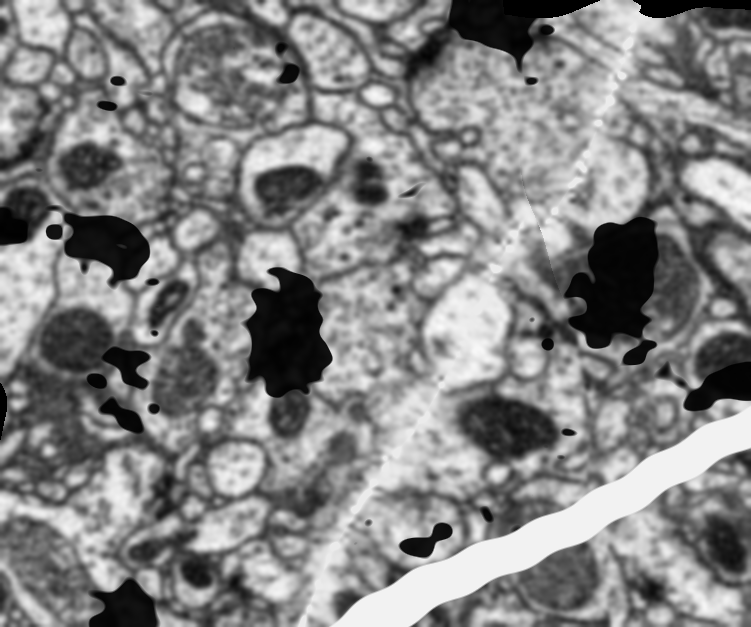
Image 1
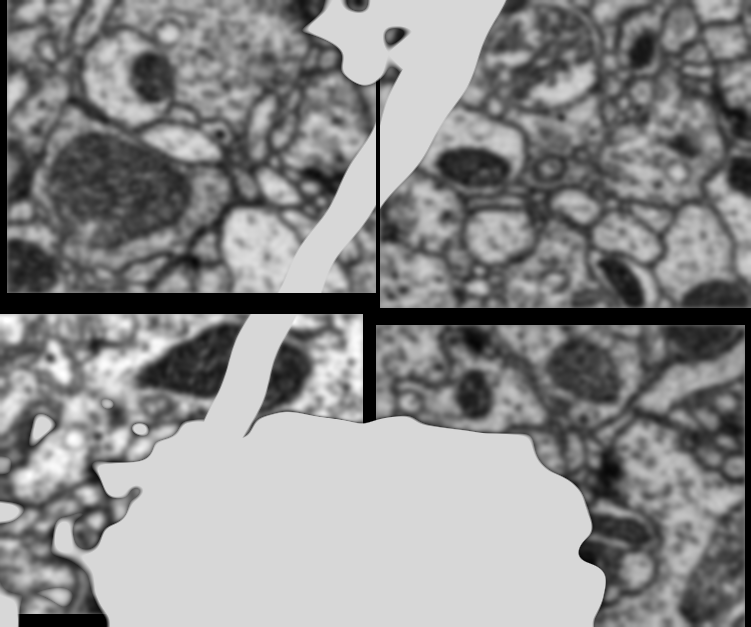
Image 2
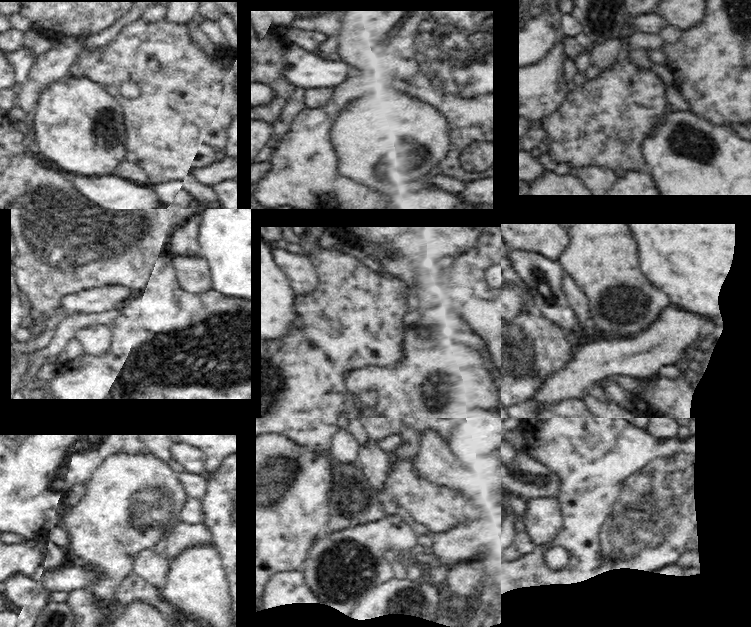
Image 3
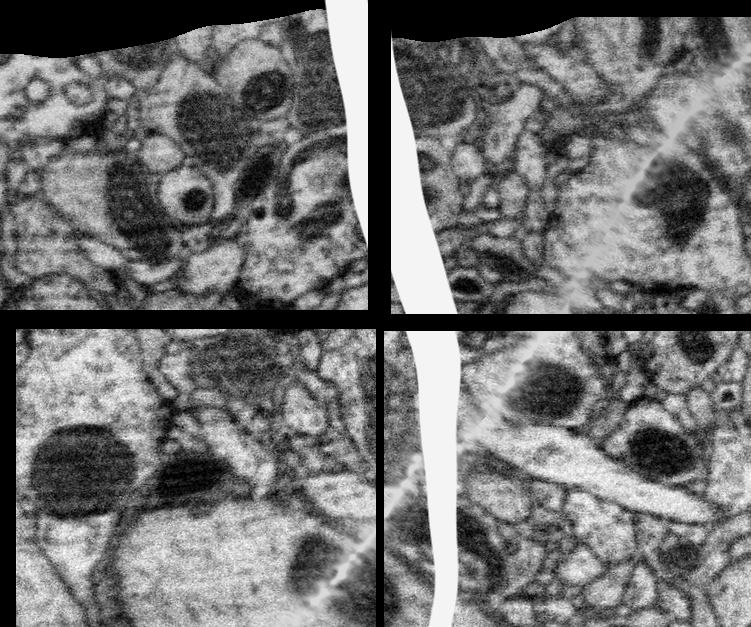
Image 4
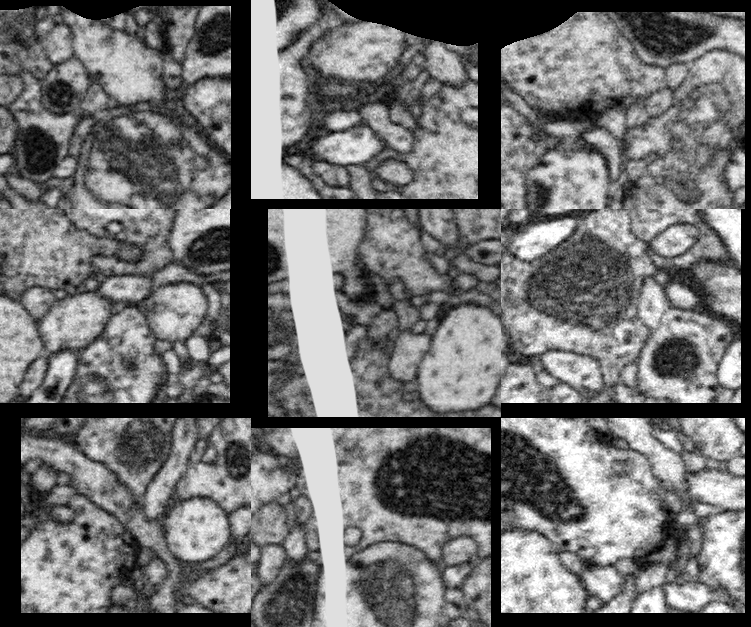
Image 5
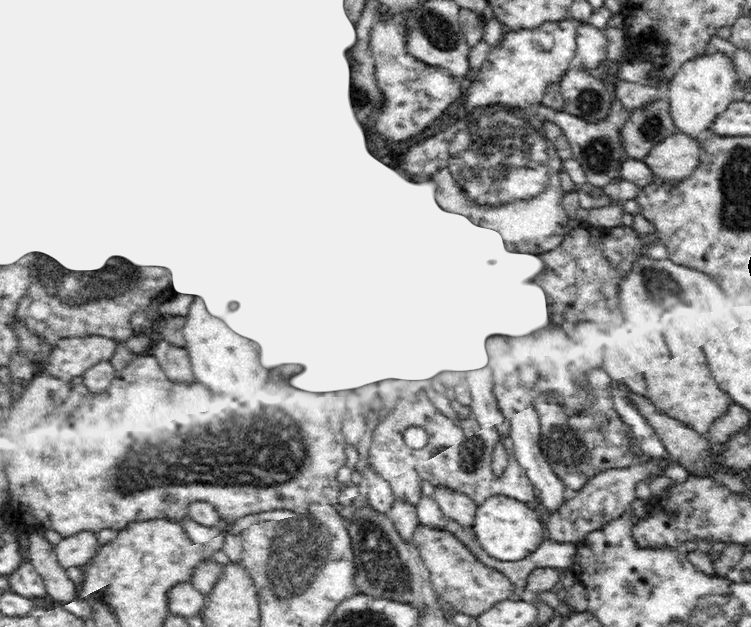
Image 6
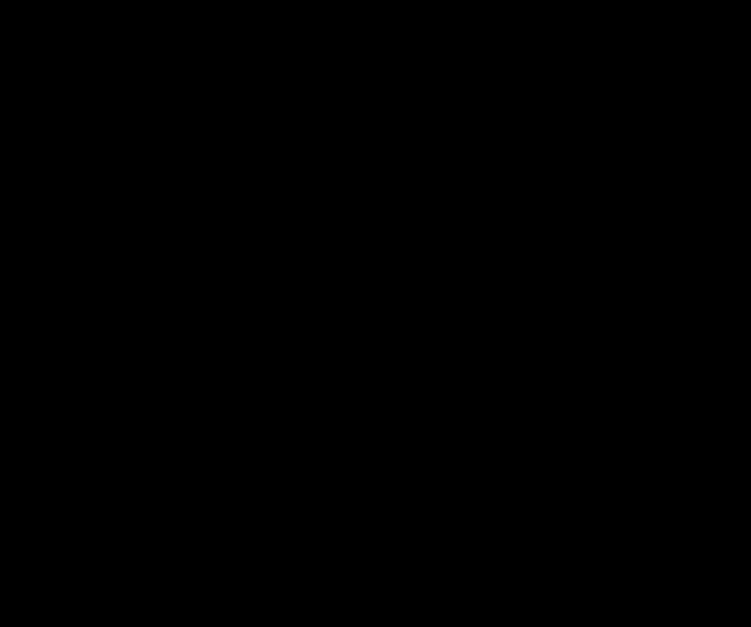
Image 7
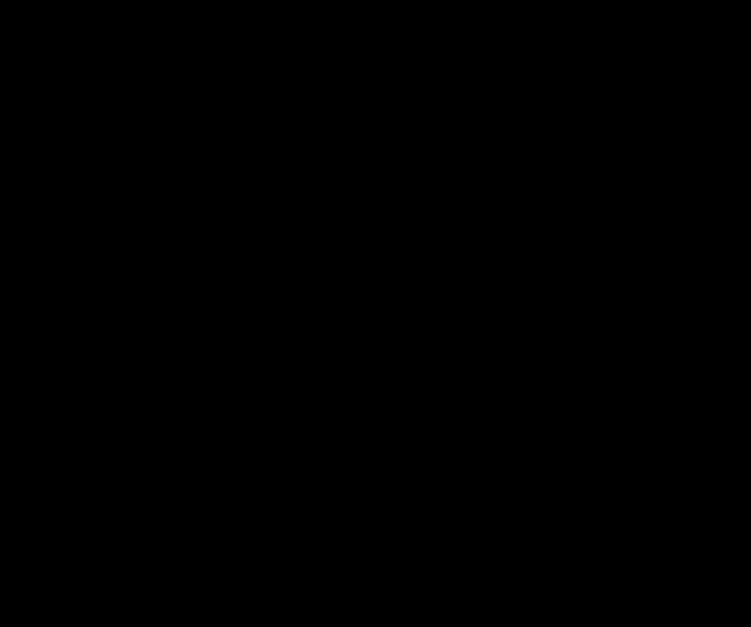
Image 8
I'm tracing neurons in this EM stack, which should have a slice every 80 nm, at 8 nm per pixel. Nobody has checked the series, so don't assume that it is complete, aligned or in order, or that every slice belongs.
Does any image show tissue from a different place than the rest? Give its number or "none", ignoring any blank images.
4

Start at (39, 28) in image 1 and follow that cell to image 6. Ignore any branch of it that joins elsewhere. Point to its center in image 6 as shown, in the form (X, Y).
(703, 87)

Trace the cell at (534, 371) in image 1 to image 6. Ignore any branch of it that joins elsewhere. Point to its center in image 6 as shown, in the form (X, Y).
(175, 362)

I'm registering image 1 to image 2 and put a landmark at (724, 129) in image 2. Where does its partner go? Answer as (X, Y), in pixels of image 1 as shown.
(49, 153)

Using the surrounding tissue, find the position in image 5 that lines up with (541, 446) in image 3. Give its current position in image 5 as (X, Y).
(117, 562)

